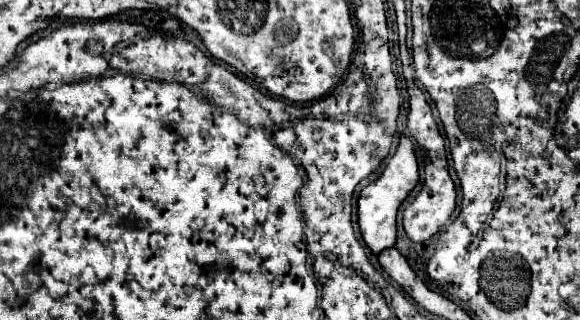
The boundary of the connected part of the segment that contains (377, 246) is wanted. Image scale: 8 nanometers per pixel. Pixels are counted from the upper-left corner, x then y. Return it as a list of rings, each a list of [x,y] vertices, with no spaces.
[[[402,136],[400,144],[396,148],[396,154],[388,160],[384,172],[380,174],[380,178],[372,184],[368,184],[358,198],[358,224],[360,224],[360,232],[362,238],[366,242],[366,246],[374,252],[380,254],[386,248],[392,248],[396,244],[396,212],[398,206],[406,200],[406,196],[410,194],[410,190],[418,184],[418,162],[416,162],[416,154],[412,148],[410,138]]]

